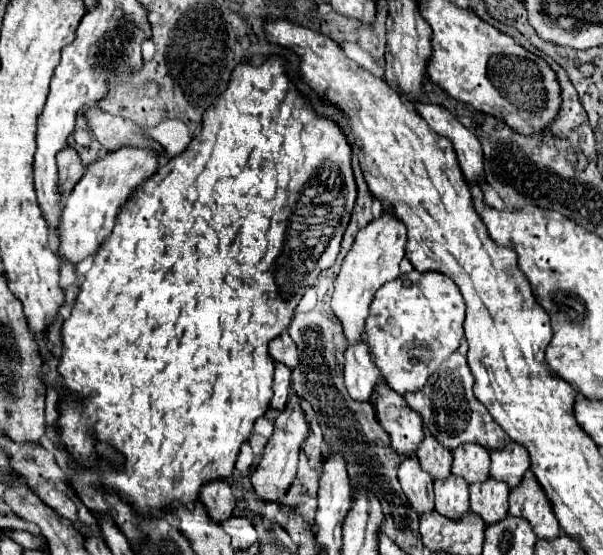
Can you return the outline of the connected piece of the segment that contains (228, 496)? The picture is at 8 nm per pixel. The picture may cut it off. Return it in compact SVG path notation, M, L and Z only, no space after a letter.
M211 479L209 483L205 483L201 487L199 497L205 503L205 507L211 511L211 515L215 515L215 519L223 521L223 519L229 519L233 515L235 499L233 499L229 481L225 481L225 479Z

